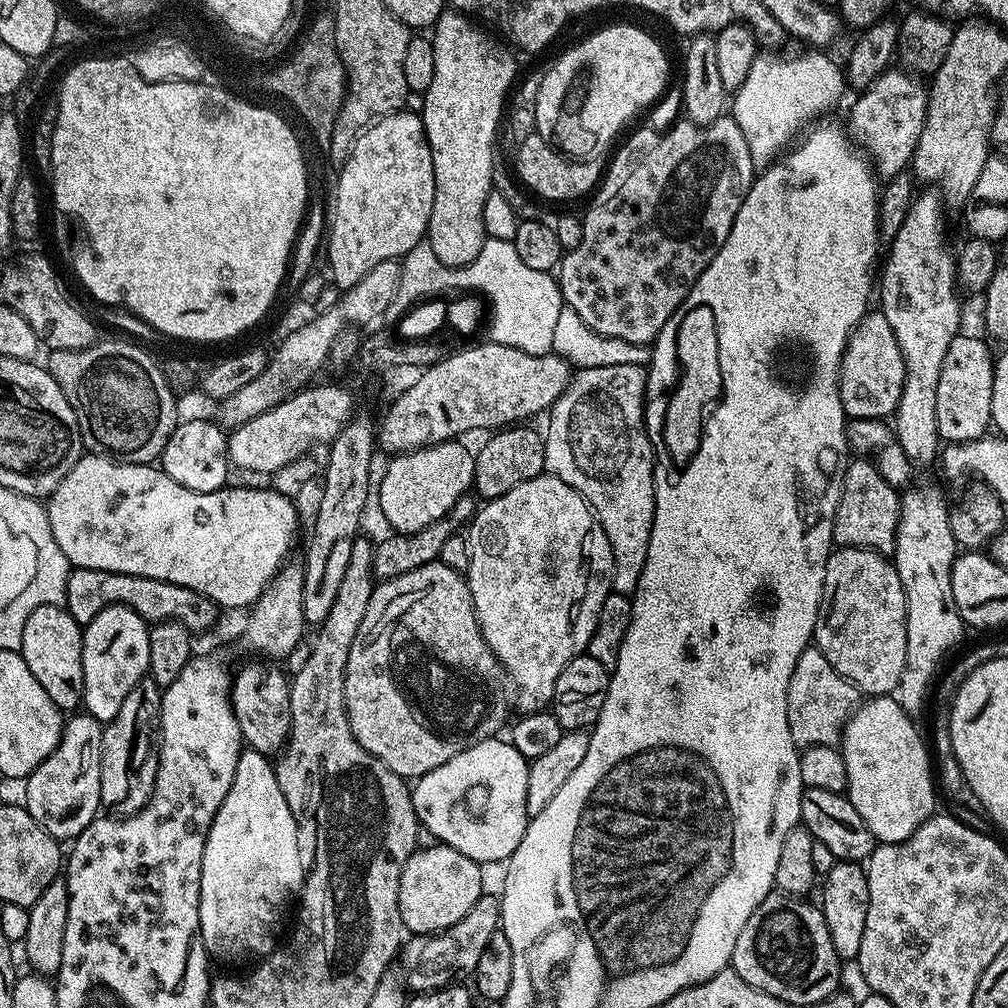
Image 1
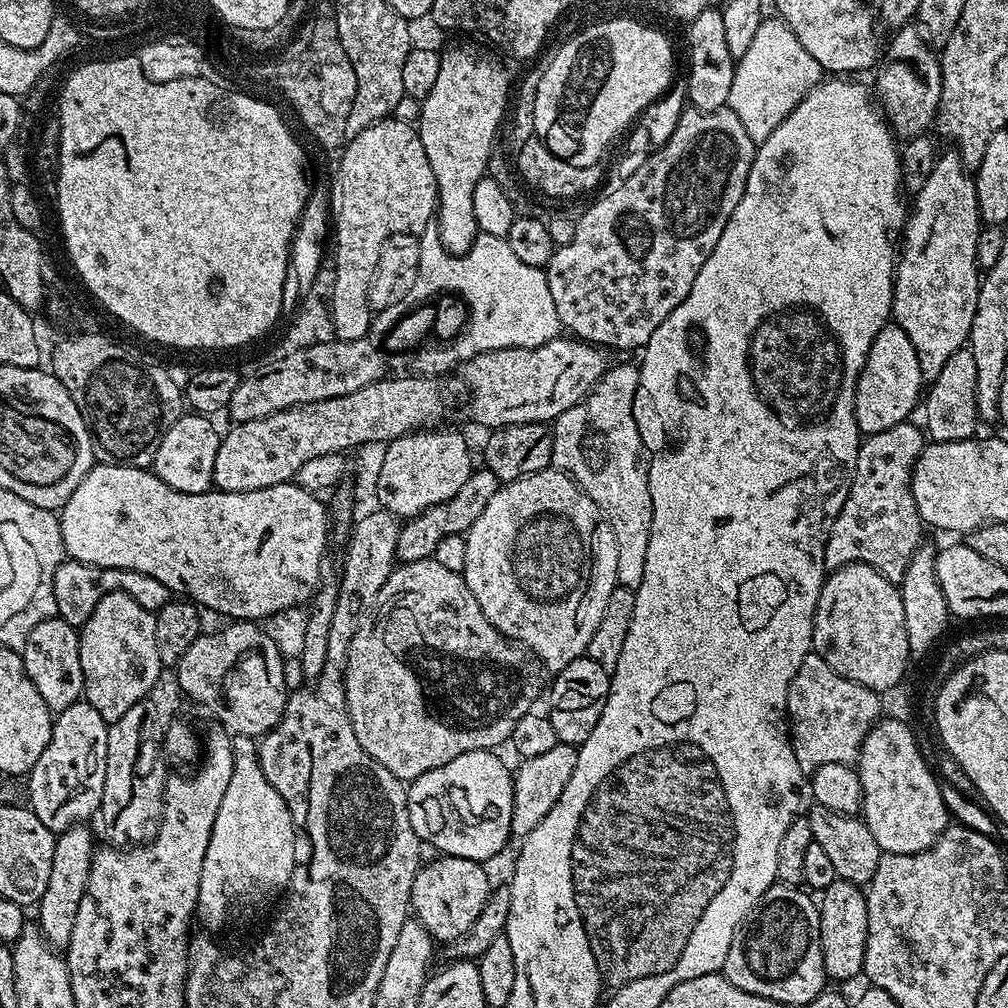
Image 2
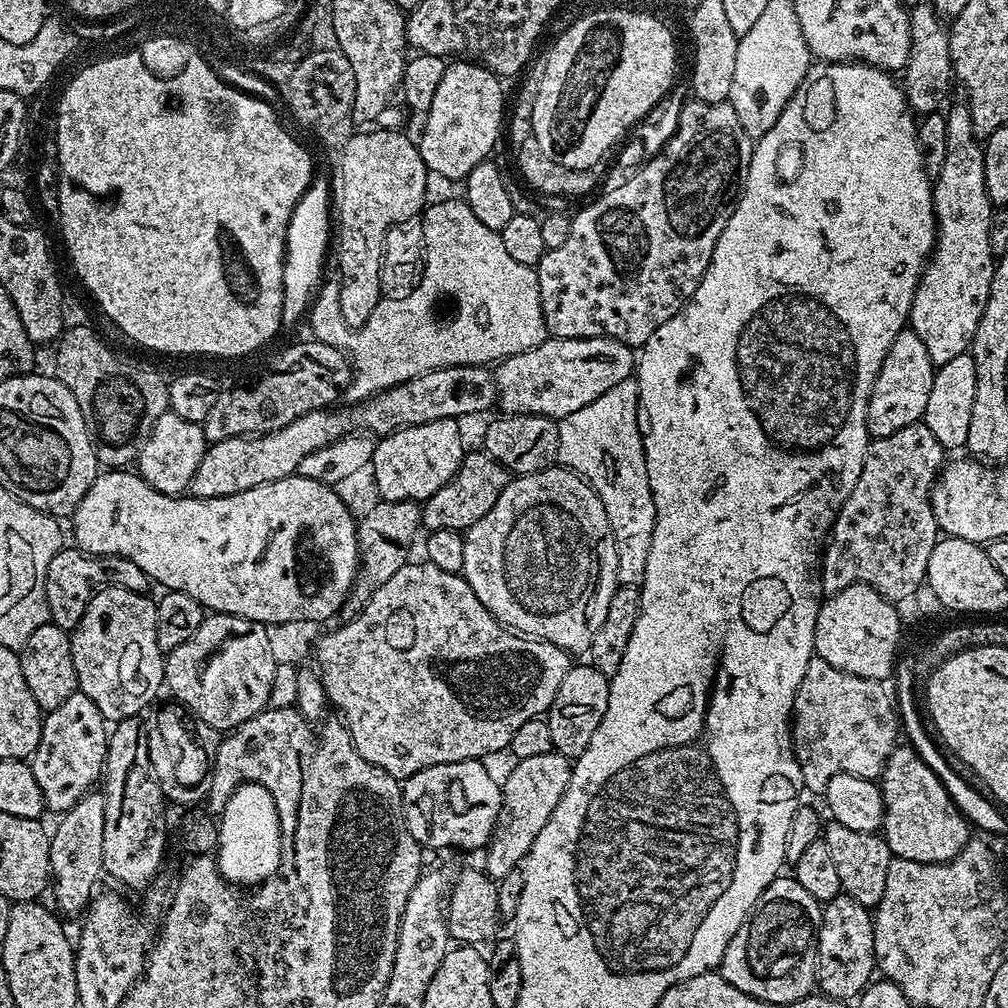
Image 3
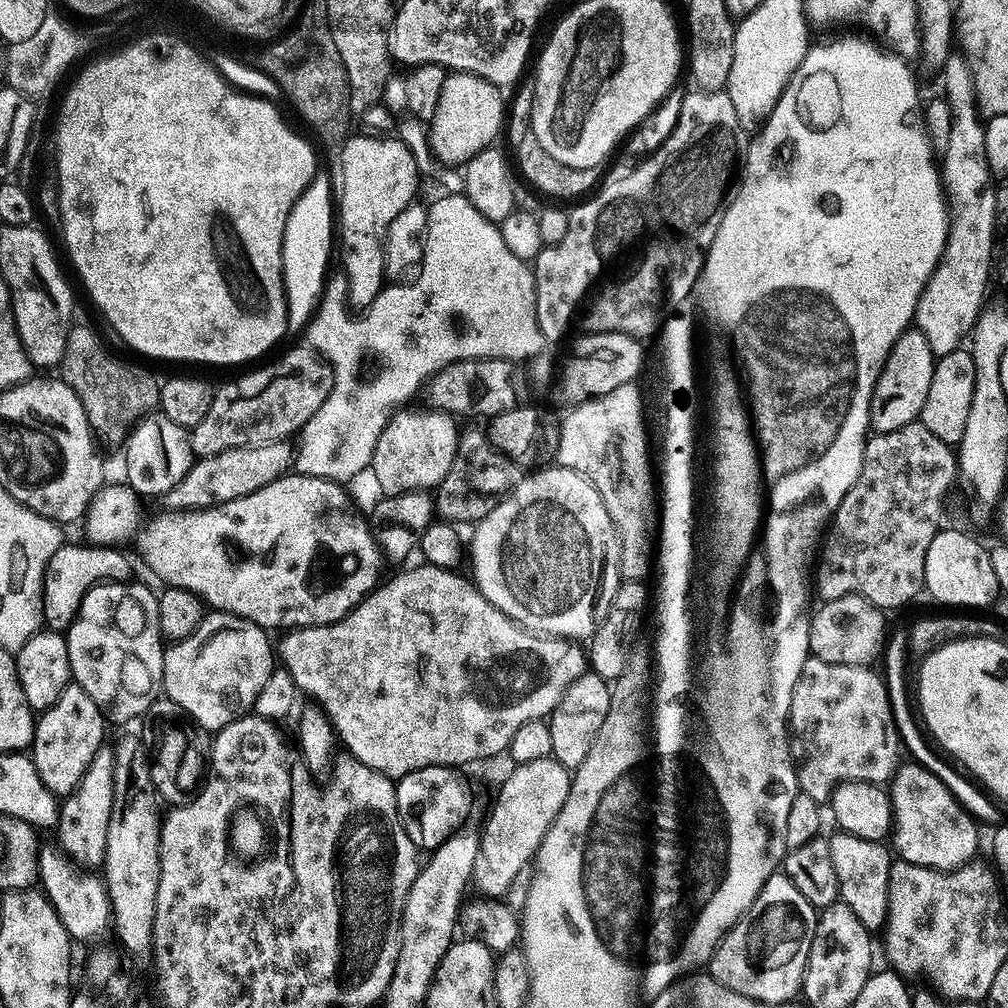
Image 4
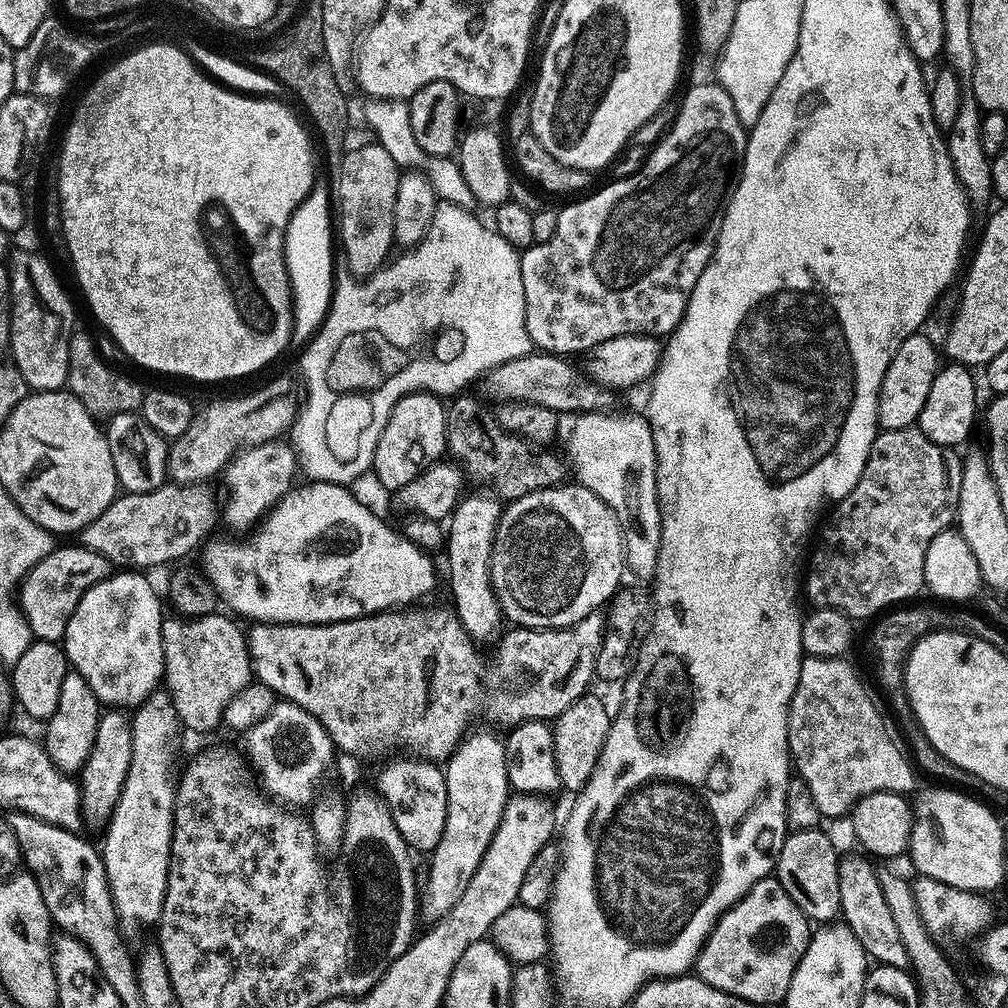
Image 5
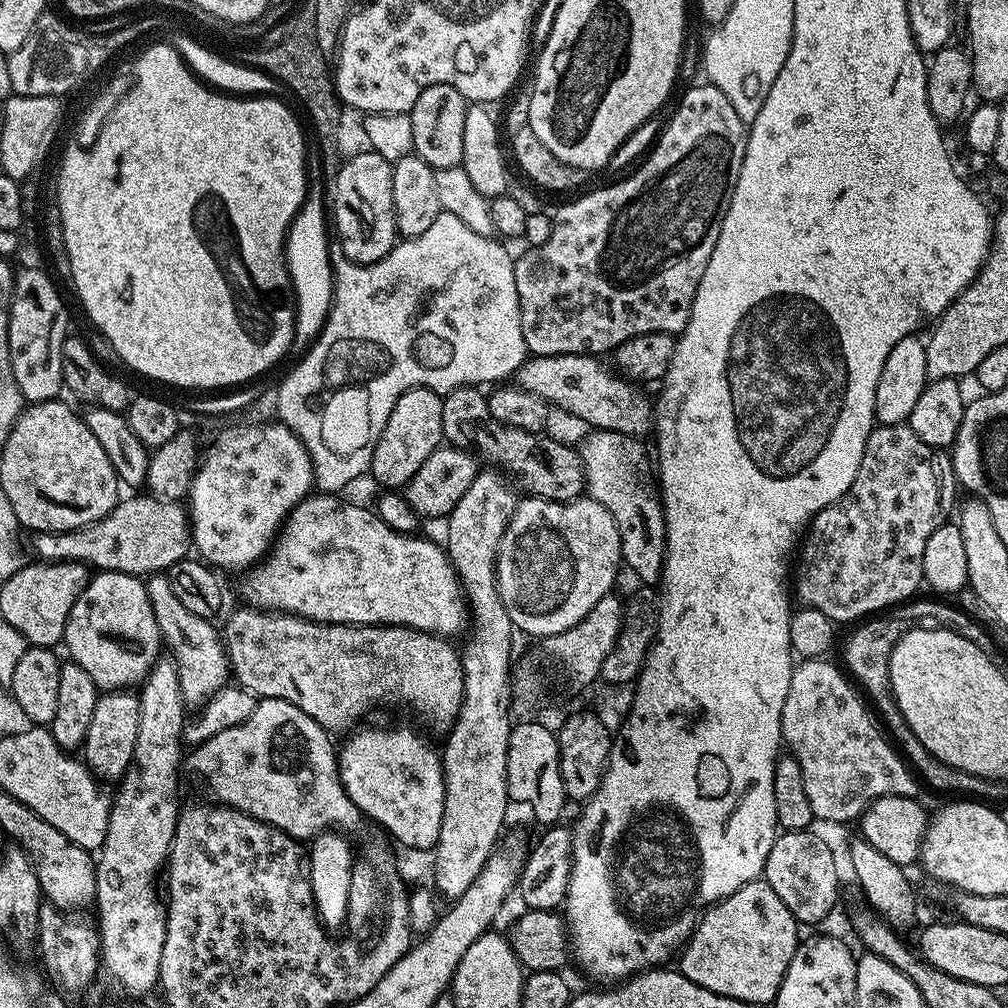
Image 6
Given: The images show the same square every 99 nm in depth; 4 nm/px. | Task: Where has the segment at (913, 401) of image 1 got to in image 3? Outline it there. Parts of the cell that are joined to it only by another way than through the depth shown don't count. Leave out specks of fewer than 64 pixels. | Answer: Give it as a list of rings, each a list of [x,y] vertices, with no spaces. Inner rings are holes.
[[[967,103],[952,104],[944,112],[946,118],[946,162],[942,162],[940,173],[934,178],[932,186],[932,205],[936,211],[936,245],[932,247],[932,255],[928,257],[920,274],[920,280],[916,283],[916,293],[912,299],[912,309],[908,312],[911,331],[922,338],[926,346],[926,354],[930,354],[930,362],[934,366],[939,366],[950,362],[950,358],[958,358],[958,354],[969,351],[972,347],[972,339],[978,330],[978,322],[982,322],[982,310],[986,310],[986,298],[990,294],[990,282],[992,281],[992,270],[994,267],[994,257],[990,250],[990,230],[994,227],[992,223],[992,213],[994,206],[986,194],[986,166],[984,165],[984,146],[981,137],[976,135],[970,110]]]

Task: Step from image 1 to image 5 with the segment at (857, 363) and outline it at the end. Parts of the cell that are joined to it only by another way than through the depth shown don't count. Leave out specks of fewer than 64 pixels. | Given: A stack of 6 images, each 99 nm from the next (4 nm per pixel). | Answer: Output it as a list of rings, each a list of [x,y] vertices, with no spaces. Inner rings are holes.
[[[913,334],[910,338],[906,338],[906,342],[898,344],[898,354],[894,354],[894,358],[884,375],[884,381],[880,387],[880,401],[876,407],[876,422],[885,432],[913,427],[919,421],[922,406],[926,406],[926,394],[930,394],[930,385],[934,383],[938,371],[938,363],[936,364],[938,348],[937,345],[935,348],[926,337],[920,335],[924,334]]]

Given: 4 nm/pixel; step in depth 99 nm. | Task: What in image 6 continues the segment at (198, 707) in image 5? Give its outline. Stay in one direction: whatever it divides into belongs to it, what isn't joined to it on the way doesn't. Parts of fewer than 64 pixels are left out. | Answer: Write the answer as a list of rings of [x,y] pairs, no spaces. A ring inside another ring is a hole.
[[[160,600],[156,604],[154,614],[158,618],[168,616],[166,628],[172,631],[172,652],[178,670],[180,679],[180,692],[184,695],[185,701],[189,705],[200,704],[212,699],[221,688],[229,683],[230,665],[228,663],[228,650],[222,639],[221,633],[212,625],[211,619],[195,616],[193,612],[188,611],[180,600]]]

